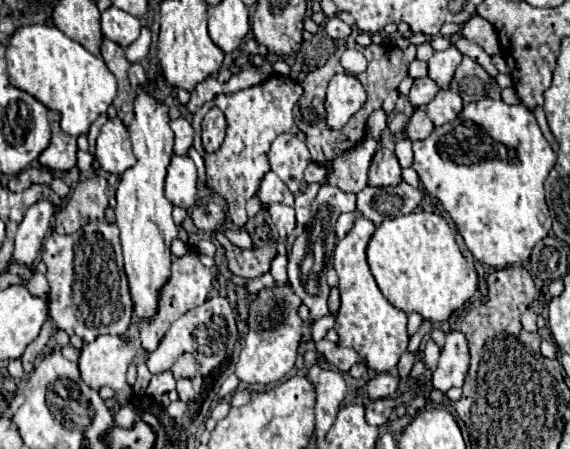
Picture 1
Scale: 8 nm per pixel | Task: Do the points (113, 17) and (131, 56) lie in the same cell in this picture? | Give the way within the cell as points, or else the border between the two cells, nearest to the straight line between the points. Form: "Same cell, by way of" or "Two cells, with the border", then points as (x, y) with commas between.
Two cells, with the border (124, 49), (126, 49), (128, 46), (130, 46), (130, 44), (132, 44), (132, 42), (135, 42), (140, 37), (141, 29), (143, 26)

